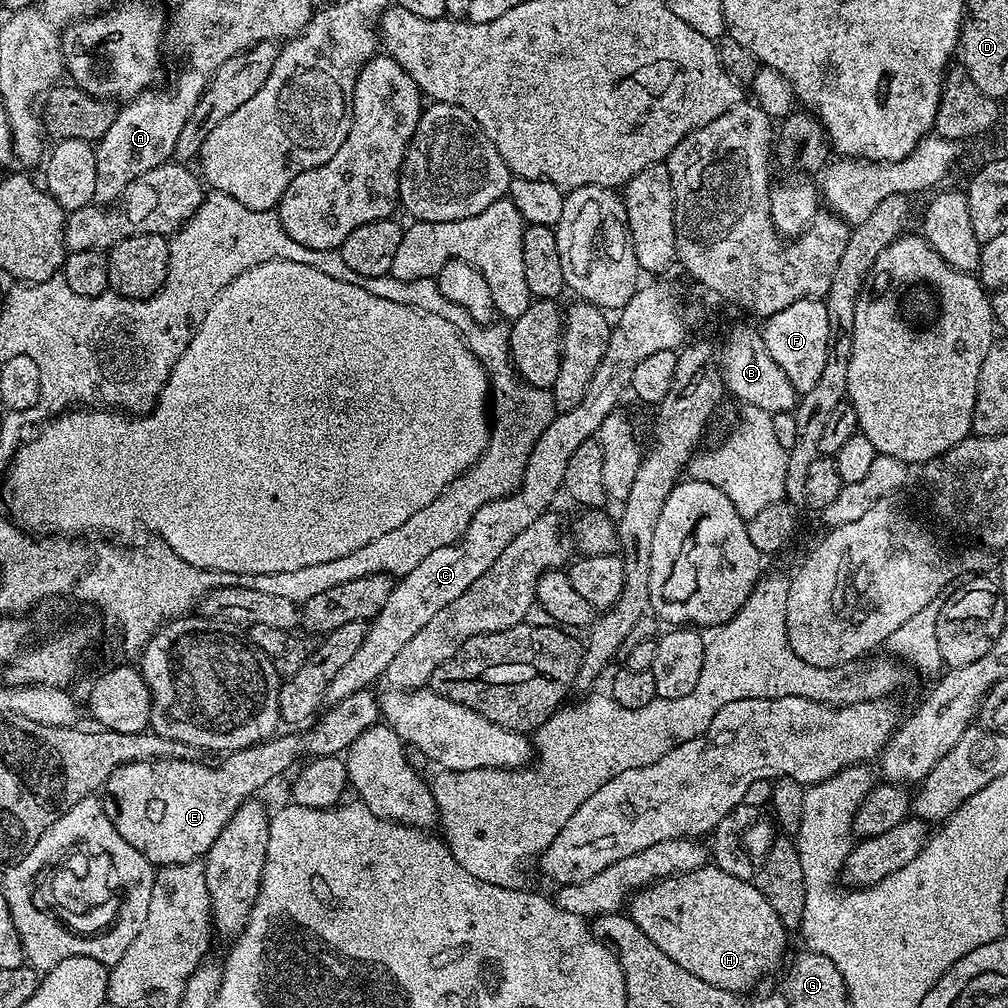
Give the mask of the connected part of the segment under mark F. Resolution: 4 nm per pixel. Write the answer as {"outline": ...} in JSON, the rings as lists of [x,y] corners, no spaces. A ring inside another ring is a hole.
{"outline":[[[805,298],[794,302],[790,306],[786,306],[786,310],[778,310],[778,314],[767,317],[763,321],[762,335],[766,342],[766,350],[770,350],[770,358],[774,358],[774,362],[778,362],[778,366],[782,366],[786,378],[790,378],[790,386],[794,386],[797,393],[803,393],[808,390],[821,377],[822,368],[826,361],[827,335],[829,327],[826,320],[826,306],[823,299]]]}

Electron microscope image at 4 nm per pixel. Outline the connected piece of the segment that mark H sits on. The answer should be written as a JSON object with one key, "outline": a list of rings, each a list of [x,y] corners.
{"outline":[[[715,866],[679,872],[677,876],[657,880],[649,888],[641,888],[631,897],[626,912],[638,930],[642,930],[642,934],[646,934],[646,938],[666,954],[666,958],[674,958],[682,970],[690,970],[690,974],[702,978],[702,982],[710,982],[737,994],[744,994],[747,988],[754,987],[767,972],[779,966],[790,936],[789,929],[785,928],[752,880],[734,878],[734,874],[726,874],[726,870]]]}

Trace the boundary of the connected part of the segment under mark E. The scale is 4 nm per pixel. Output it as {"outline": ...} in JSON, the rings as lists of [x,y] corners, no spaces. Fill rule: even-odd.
{"outline":[[[363,688],[328,706],[332,708],[325,707],[324,717],[313,728],[305,727],[301,736],[277,735],[262,740],[251,748],[225,755],[221,764],[199,764],[196,758],[123,764],[110,774],[102,789],[106,818],[154,866],[199,861],[214,846],[214,838],[222,834],[238,806],[253,799],[256,791],[275,776],[282,775],[299,752],[305,752],[308,758],[340,756],[347,753],[358,734],[373,728],[381,714],[377,695],[371,692]]]}

